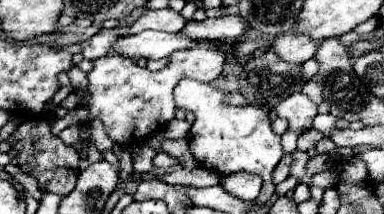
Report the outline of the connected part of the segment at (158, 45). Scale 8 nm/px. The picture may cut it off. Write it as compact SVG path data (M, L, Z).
M146 30L136 36L120 36L114 42L114 52L122 54L126 58L148 58L148 60L160 60L168 58L176 50L186 50L194 46L196 42L190 38L184 38L182 34L170 34L170 32L154 32Z

